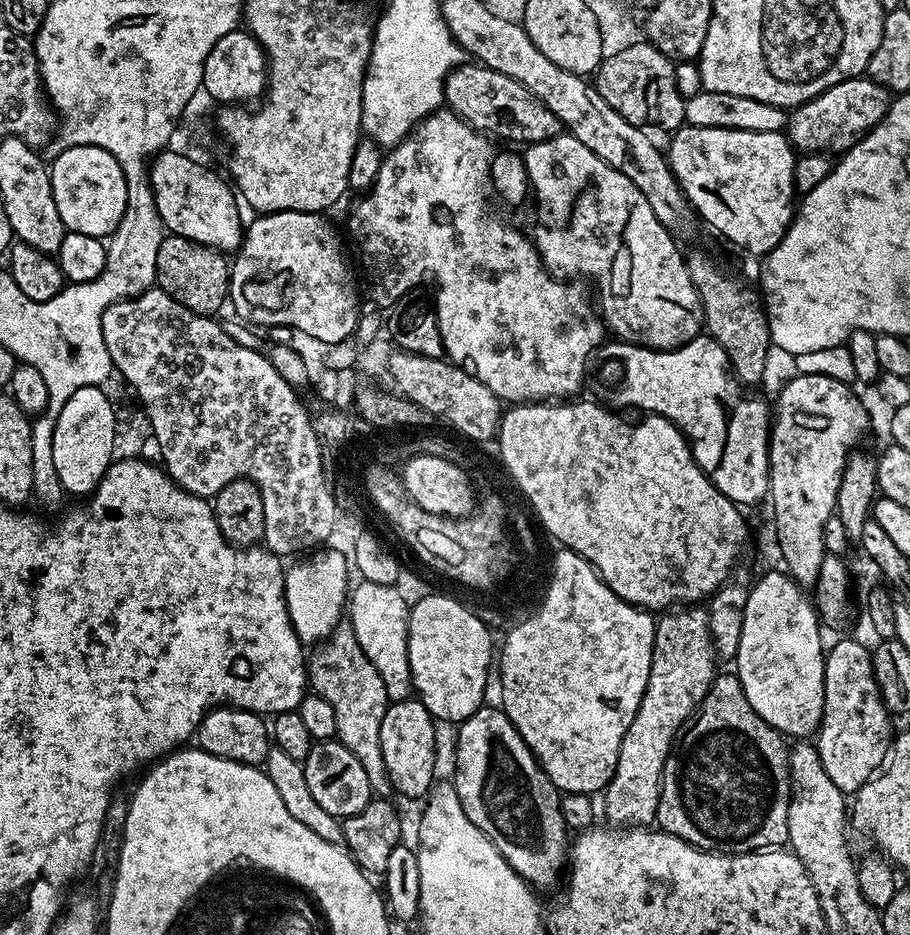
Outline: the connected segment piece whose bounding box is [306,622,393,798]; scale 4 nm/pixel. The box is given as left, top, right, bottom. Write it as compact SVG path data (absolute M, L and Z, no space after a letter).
M348 622L339 623L315 650L317 652L313 656L311 653L306 664L308 683L311 691L326 698L334 710L334 719L338 721L335 739L342 741L346 750L362 762L362 770L366 770L366 778L370 778L373 793L380 798L391 797L392 783L386 774L386 762L382 758L380 745L382 717L390 701L378 670L374 670L374 662L362 654L362 646L358 646L358 638L354 638L354 630Z

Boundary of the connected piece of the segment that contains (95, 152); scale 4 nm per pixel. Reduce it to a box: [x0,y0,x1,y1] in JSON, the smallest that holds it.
[50,146,128,237]

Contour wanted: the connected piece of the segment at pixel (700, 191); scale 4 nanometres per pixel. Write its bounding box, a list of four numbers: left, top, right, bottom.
[666,126,798,258]

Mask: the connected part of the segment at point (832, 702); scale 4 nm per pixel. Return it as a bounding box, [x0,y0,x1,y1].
[814,640,894,794]

